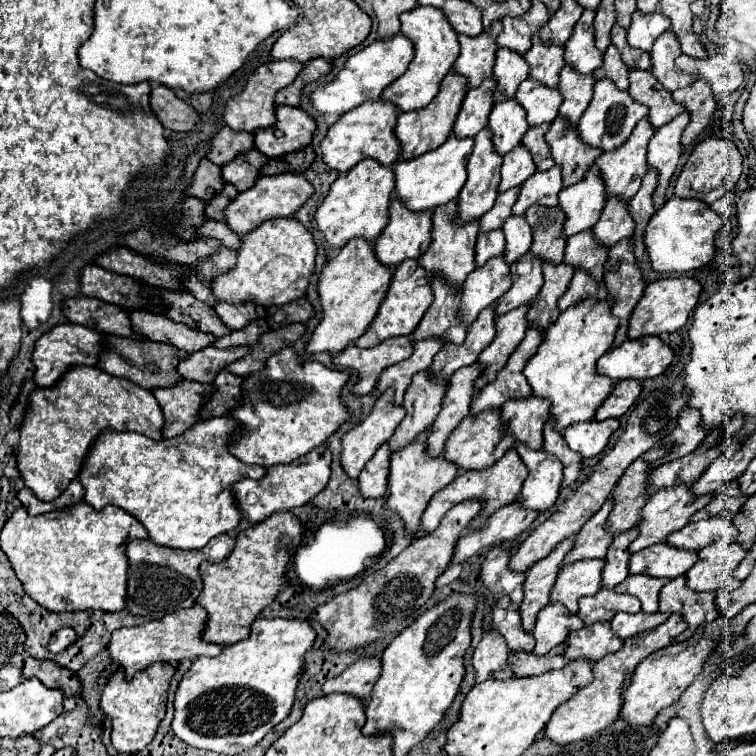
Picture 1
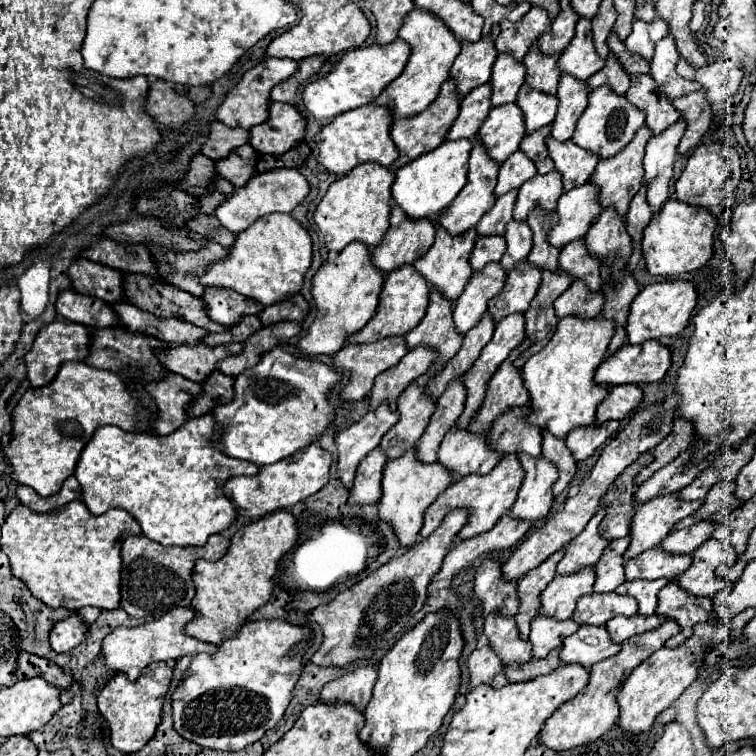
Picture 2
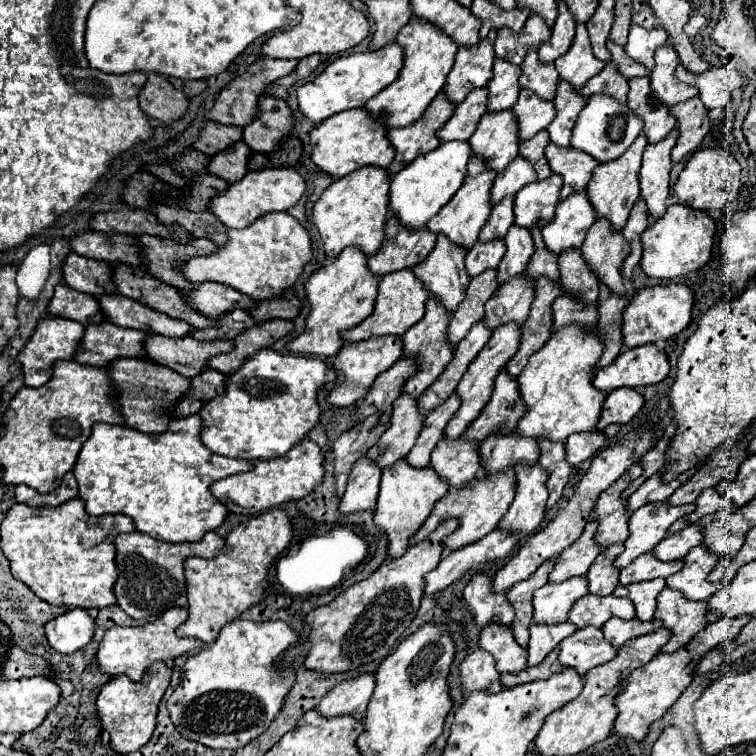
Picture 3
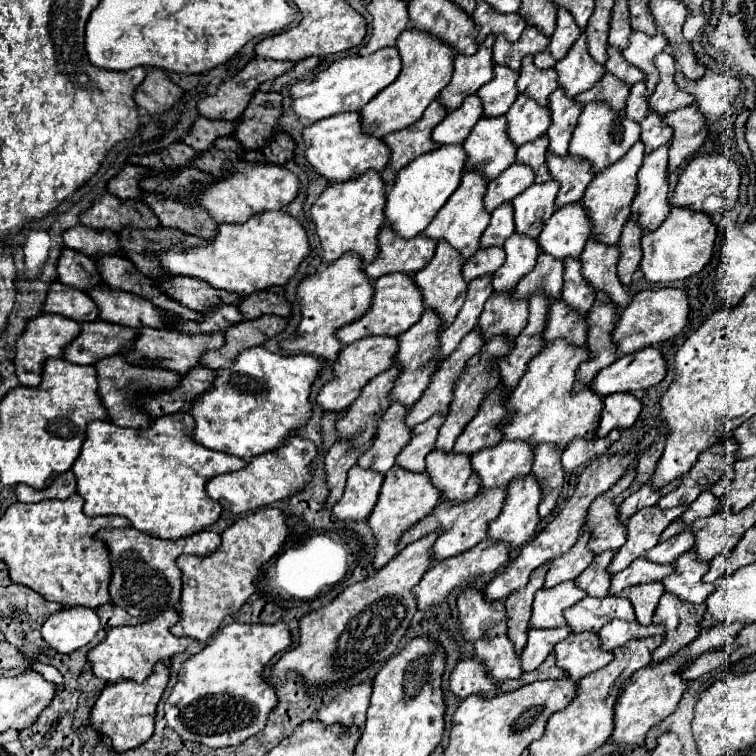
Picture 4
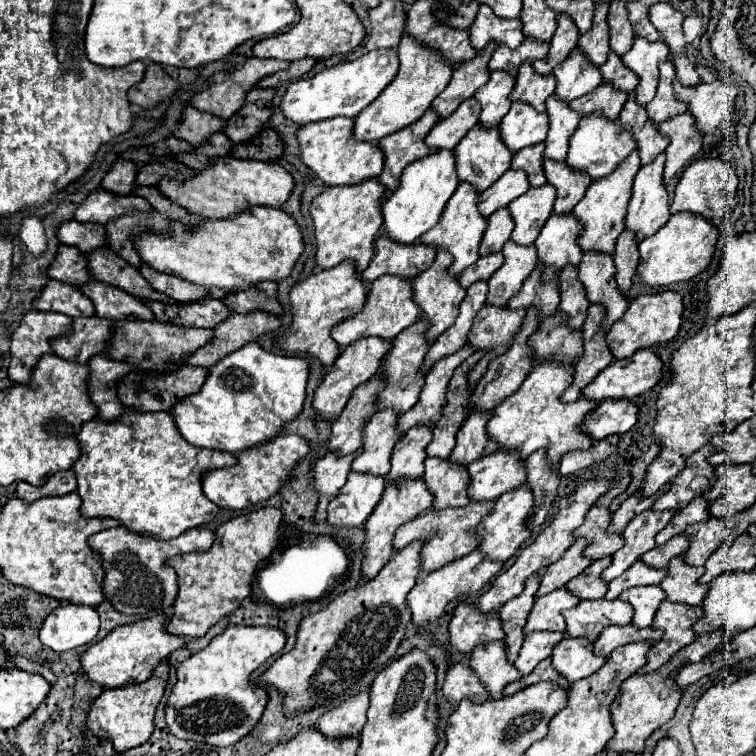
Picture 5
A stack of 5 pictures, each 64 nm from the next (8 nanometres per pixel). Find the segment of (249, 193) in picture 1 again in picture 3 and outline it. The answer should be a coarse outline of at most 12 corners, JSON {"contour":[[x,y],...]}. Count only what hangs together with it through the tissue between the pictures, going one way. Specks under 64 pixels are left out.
{"contour":[[294,168],[248,172],[212,198],[226,228],[286,212],[304,196]]}

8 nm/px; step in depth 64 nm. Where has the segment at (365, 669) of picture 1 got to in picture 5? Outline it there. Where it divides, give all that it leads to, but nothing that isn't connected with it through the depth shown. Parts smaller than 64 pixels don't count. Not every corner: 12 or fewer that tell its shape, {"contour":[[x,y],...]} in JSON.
{"contour":[[370,690],[322,714],[316,726],[330,738],[360,736]]}

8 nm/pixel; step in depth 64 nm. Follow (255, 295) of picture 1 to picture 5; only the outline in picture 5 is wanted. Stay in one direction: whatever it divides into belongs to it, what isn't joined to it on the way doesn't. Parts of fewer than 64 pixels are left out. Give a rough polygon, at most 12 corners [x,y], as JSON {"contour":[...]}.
{"contour":[[280,208],[136,240],[140,258],[200,286],[284,280],[304,252]]}

